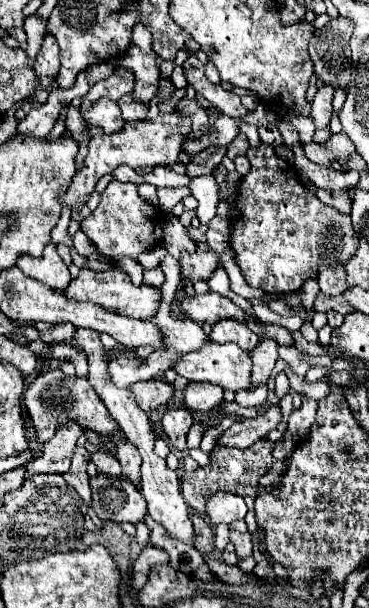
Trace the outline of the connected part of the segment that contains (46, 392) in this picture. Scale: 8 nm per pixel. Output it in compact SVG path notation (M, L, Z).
M48 370L36 376L32 382L28 380L28 386L24 390L24 406L36 430L38 444L46 444L46 440L50 440L60 426L68 426L70 422L78 422L78 426L94 430L102 436L114 436L116 432L120 432L120 426L116 426L116 422L110 418L106 406L102 404L98 394L94 394L94 388L88 384L88 380L66 376L62 370Z

